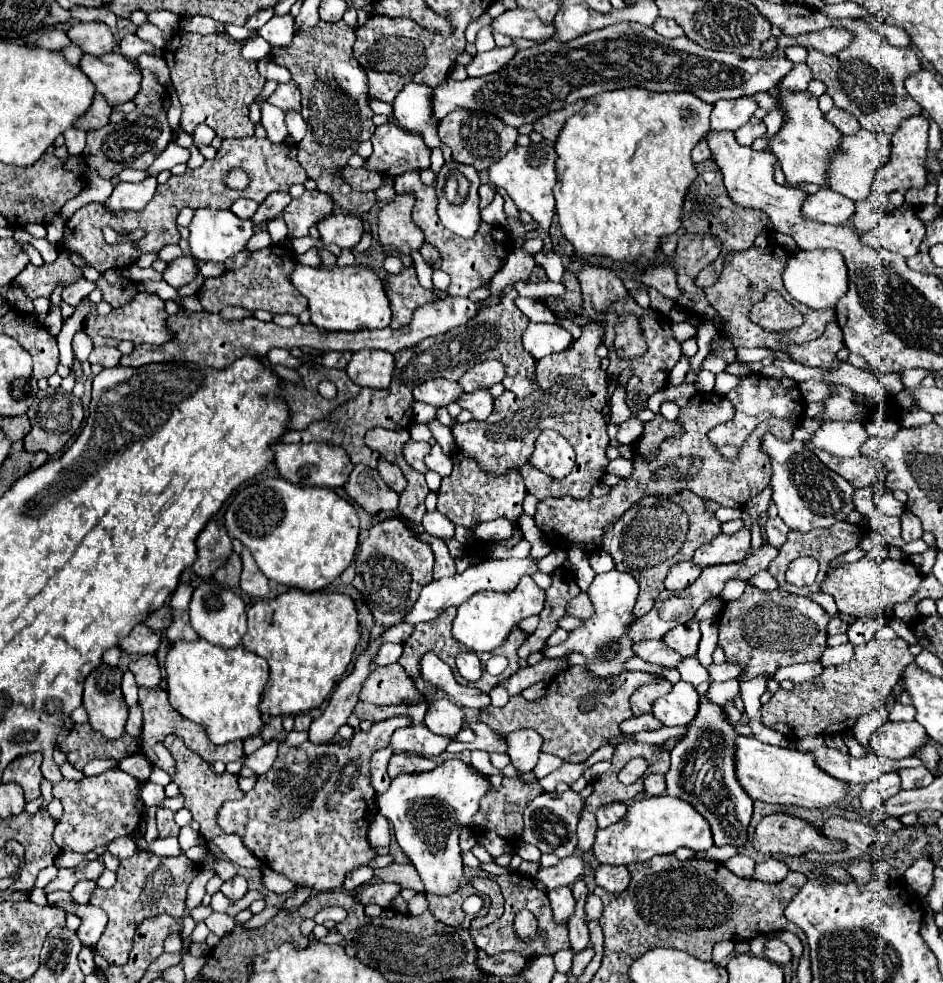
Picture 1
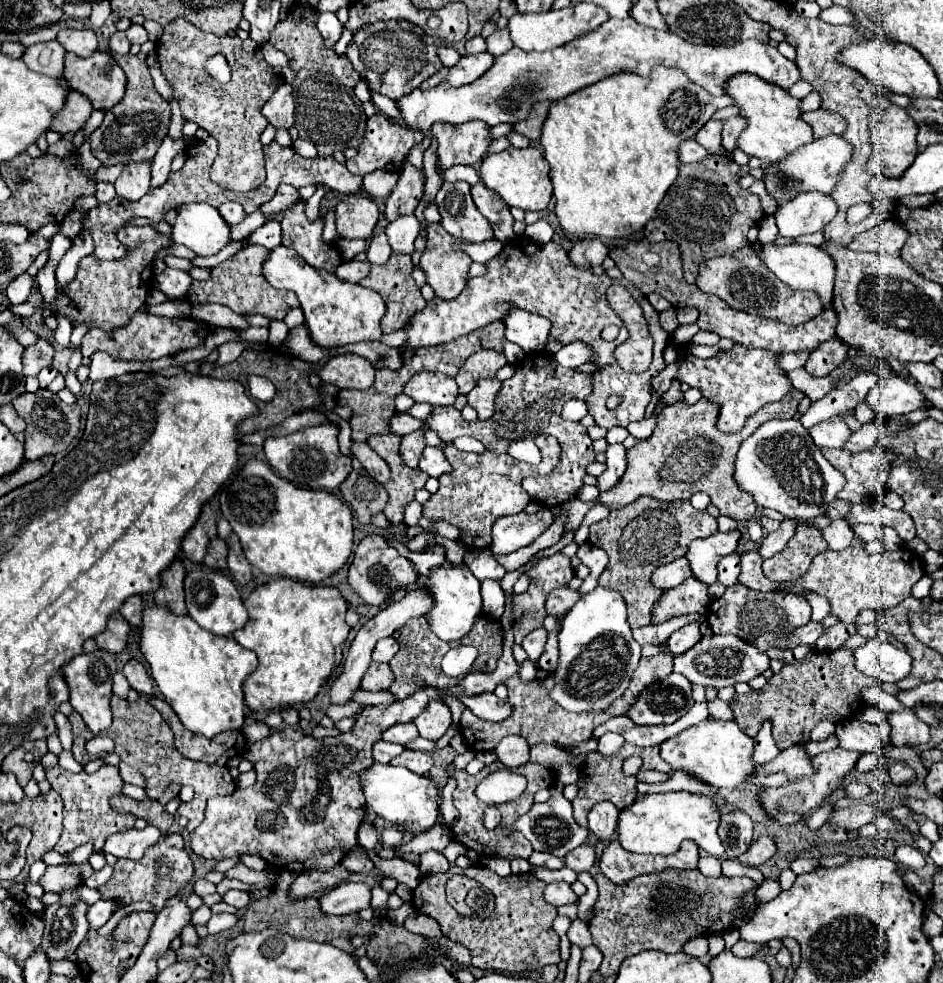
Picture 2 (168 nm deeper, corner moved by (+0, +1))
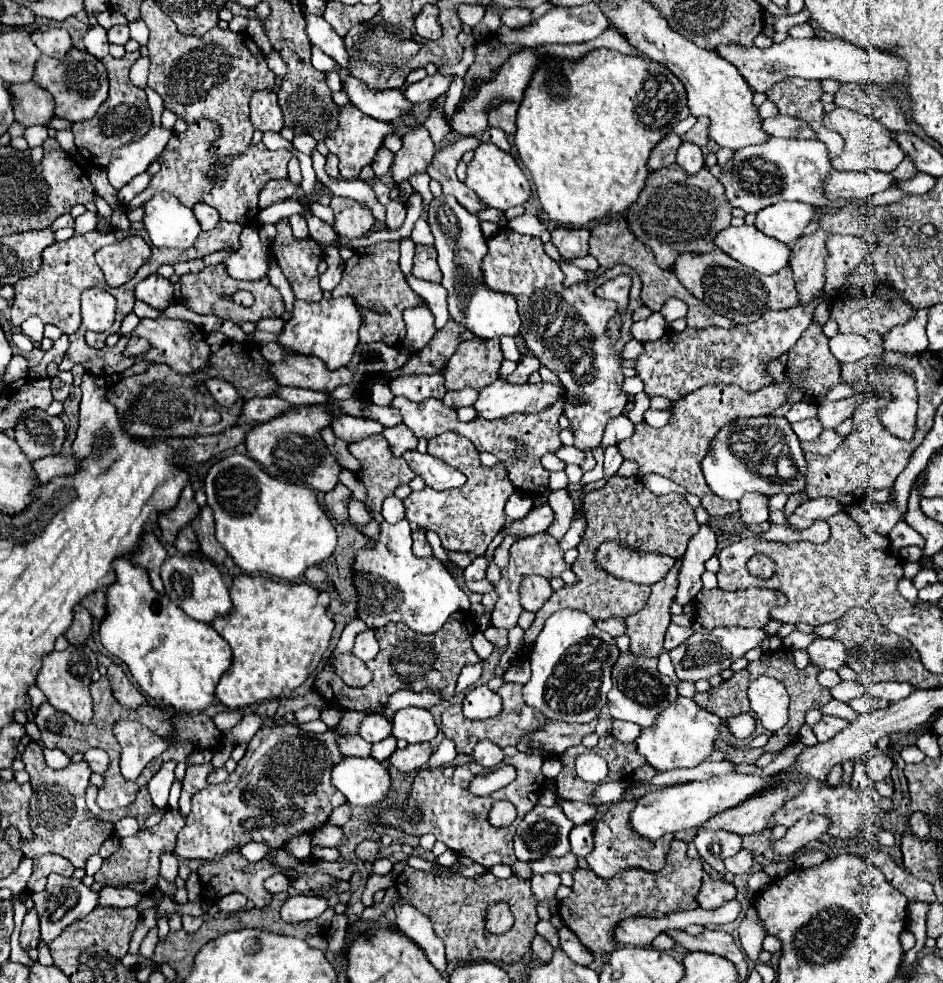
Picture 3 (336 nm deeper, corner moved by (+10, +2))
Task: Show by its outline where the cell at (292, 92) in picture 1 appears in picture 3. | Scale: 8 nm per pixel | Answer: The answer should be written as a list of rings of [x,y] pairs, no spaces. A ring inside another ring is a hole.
[[[260,90],[254,92],[250,100],[250,122],[256,130],[266,132],[280,132],[284,128],[282,108],[278,104],[278,96],[272,90]]]

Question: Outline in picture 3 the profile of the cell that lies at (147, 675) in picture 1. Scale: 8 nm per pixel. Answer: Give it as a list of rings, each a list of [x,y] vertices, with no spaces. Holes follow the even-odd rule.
[[[112,664],[108,668],[108,680],[112,684],[112,690],[114,690],[114,698],[124,704],[126,708],[138,708],[140,704],[146,704],[146,698],[144,694],[128,680],[126,672],[118,666],[118,664]]]

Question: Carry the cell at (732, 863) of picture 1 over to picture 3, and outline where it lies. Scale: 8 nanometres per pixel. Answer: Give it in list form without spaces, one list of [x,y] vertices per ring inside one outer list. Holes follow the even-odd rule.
[[[704,874],[704,884],[702,884],[702,890],[698,892],[696,900],[698,900],[700,908],[715,910],[720,908],[722,904],[730,902],[736,896],[736,892],[738,890],[732,882],[726,882],[724,878],[714,880],[712,876]]]

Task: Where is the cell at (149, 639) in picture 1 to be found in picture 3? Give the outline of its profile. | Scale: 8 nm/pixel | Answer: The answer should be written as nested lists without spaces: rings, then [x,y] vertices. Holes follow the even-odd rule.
[[[78,606],[74,616],[74,624],[68,628],[66,638],[70,640],[70,644],[84,644],[86,638],[92,634],[92,614],[86,612],[84,606]]]

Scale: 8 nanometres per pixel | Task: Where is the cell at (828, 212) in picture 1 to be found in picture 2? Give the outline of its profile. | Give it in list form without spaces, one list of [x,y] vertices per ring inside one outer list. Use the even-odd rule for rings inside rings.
[[[800,193],[796,199],[778,207],[774,219],[780,237],[796,239],[806,233],[822,231],[838,213],[838,205],[824,193]]]

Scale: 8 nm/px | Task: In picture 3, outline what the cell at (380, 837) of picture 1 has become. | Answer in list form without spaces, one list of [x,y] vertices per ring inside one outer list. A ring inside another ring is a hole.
[[[326,824],[316,834],[312,834],[312,846],[314,848],[326,848],[326,846],[338,846],[344,842],[344,830],[340,826]]]

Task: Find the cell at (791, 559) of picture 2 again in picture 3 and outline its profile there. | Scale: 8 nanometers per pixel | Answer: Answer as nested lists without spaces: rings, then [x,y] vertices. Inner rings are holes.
[[[756,554],[748,562],[748,572],[752,576],[758,576],[758,578],[764,578],[766,580],[766,578],[770,578],[774,574],[774,560],[768,558],[766,554],[764,556],[762,554]]]

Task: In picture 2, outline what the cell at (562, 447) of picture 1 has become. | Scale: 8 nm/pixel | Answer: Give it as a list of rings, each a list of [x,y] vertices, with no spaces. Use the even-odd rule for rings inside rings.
[[[538,435],[534,437],[534,441],[542,453],[542,461],[538,465],[512,459],[506,453],[504,455],[496,455],[492,451],[464,453],[464,451],[458,451],[454,445],[446,445],[444,457],[450,461],[454,471],[438,479],[440,489],[422,505],[422,515],[426,519],[440,519],[458,527],[462,531],[458,541],[462,541],[464,547],[470,551],[478,551],[490,545],[492,543],[490,531],[492,531],[494,521],[498,517],[516,515],[524,511],[524,507],[532,501],[528,493],[524,493],[522,489],[522,479],[530,475],[538,475],[538,473],[550,473],[560,462],[560,453],[558,453],[560,445],[554,437]]]

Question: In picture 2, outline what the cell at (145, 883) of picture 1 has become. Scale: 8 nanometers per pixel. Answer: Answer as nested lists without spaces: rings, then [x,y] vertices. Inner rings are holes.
[[[168,833],[166,837],[162,837],[162,841],[158,841],[156,845],[150,845],[144,851],[144,857],[138,861],[130,861],[130,859],[118,859],[114,863],[114,873],[108,879],[108,883],[104,883],[102,887],[98,887],[102,899],[110,899],[116,897],[124,903],[132,903],[132,901],[150,901],[154,905],[154,911],[158,913],[166,899],[180,893],[180,889],[184,885],[188,885],[188,881],[192,879],[192,861],[184,849],[184,839],[178,833]]]

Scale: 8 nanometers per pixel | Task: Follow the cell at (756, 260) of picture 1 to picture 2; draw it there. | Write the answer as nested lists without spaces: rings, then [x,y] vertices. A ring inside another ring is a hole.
[[[750,245],[738,249],[732,255],[704,261],[704,265],[700,265],[696,285],[704,293],[718,295],[734,309],[764,319],[776,319],[788,325],[800,325],[804,321],[810,321],[822,311],[820,297],[816,297],[816,293],[800,293],[796,289],[788,289],[788,285],[784,285],[768,267],[764,267],[764,263],[758,259]]]

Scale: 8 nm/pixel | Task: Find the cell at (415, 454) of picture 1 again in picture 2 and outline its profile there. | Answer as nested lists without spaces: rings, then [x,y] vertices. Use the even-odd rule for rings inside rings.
[[[424,429],[412,431],[408,435],[402,437],[402,445],[400,445],[400,457],[408,467],[418,467],[418,459],[422,455],[422,449],[426,447],[424,441]]]

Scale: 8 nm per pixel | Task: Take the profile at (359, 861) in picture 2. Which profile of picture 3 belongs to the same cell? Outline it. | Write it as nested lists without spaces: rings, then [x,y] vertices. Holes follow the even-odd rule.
[[[370,840],[358,844],[358,848],[356,848],[356,856],[358,856],[358,860],[362,860],[362,862],[374,860],[376,852],[378,852],[378,844],[376,844],[376,842],[370,842]]]

